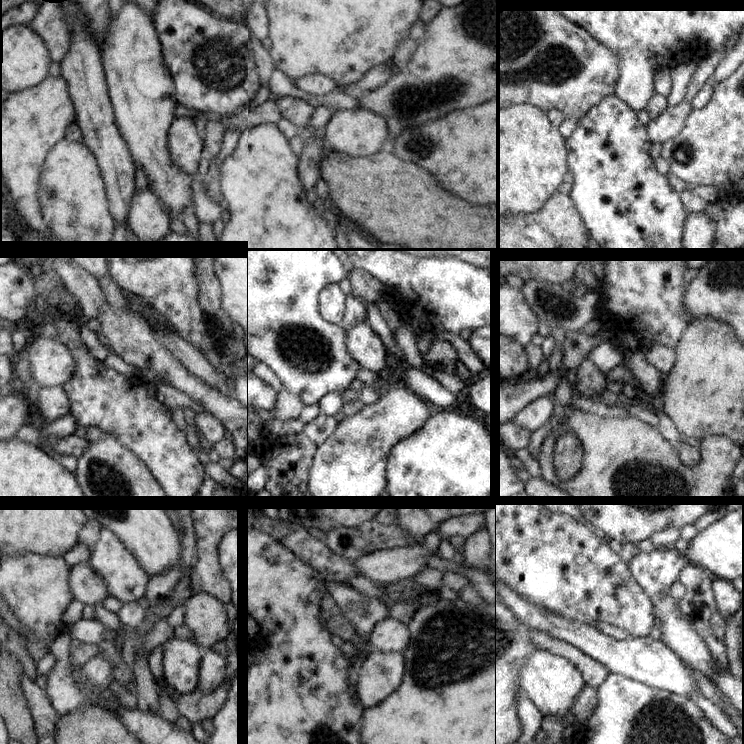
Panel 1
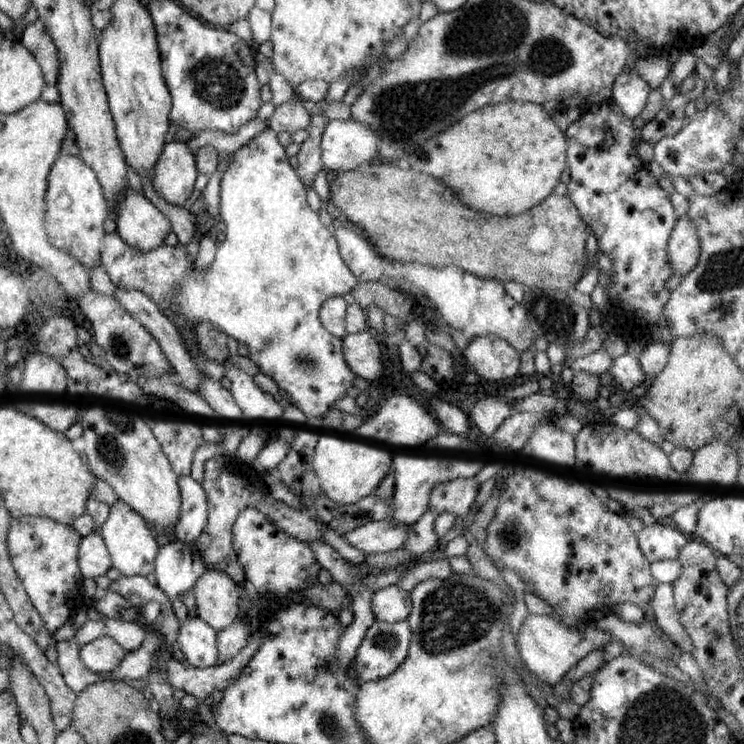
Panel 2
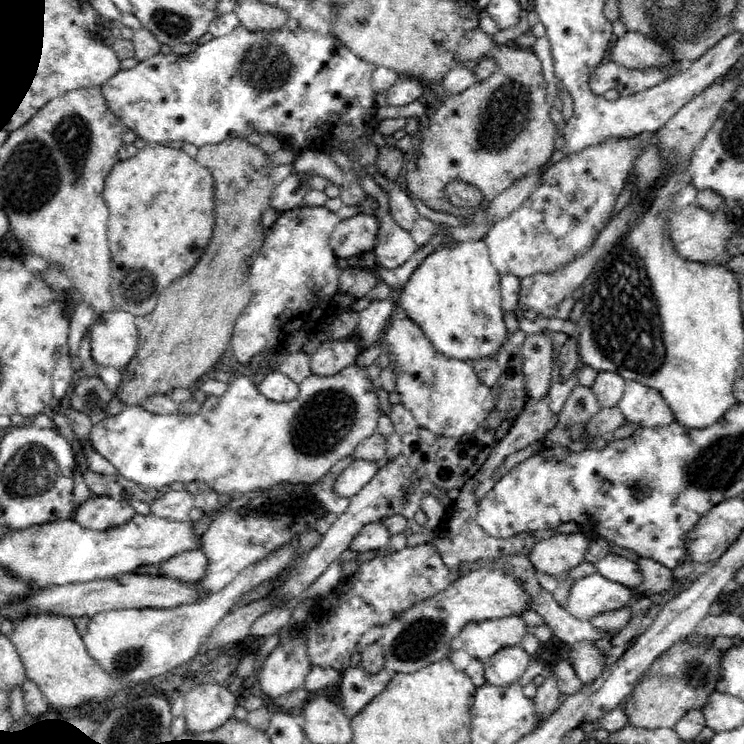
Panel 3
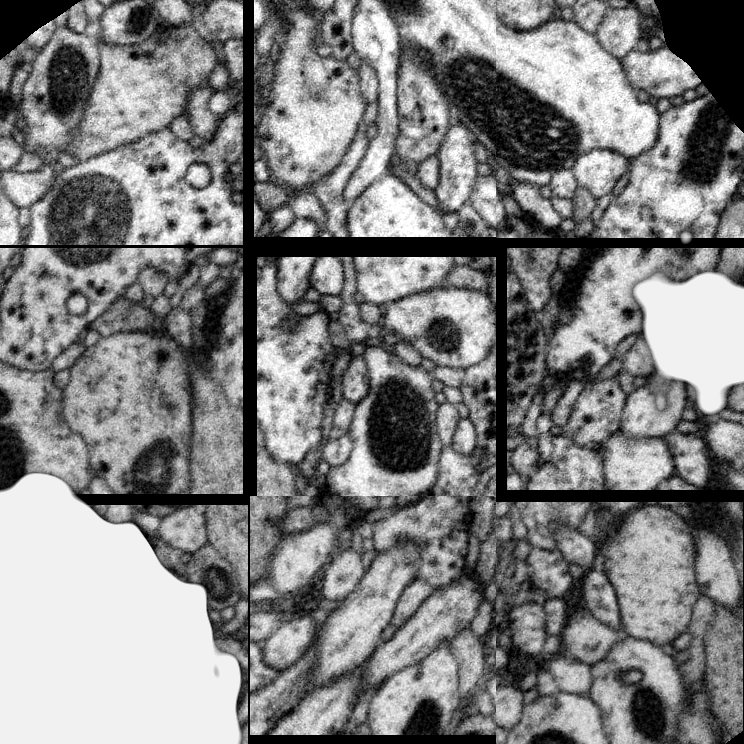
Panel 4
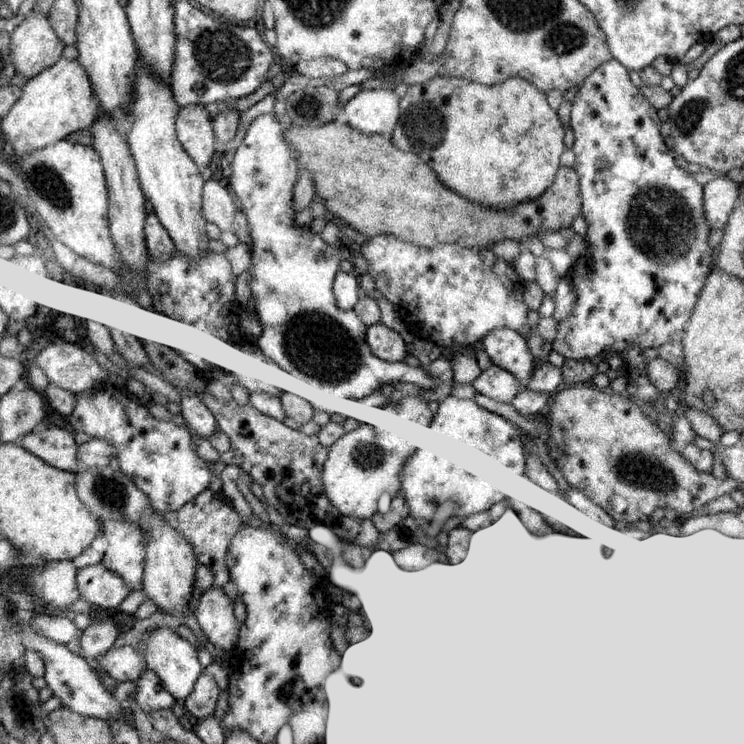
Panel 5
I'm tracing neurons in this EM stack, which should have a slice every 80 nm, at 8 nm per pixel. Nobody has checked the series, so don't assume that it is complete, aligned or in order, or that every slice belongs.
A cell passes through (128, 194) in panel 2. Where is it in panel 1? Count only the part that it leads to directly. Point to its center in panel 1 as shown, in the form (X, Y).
(149, 218)

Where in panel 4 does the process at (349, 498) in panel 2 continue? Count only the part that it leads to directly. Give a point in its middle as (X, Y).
(453, 326)

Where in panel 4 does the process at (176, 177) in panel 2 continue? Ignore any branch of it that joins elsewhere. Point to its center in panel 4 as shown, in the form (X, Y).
(284, 644)

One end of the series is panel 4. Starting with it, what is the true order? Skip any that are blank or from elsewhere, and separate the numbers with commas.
4, 5, 3, 1, 2

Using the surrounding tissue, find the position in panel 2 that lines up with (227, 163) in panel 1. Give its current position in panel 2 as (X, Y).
(224, 181)

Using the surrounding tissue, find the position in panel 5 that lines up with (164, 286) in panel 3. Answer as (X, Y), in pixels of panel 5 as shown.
(428, 156)

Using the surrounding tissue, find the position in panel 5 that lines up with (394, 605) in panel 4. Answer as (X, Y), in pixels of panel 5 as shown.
(168, 235)

